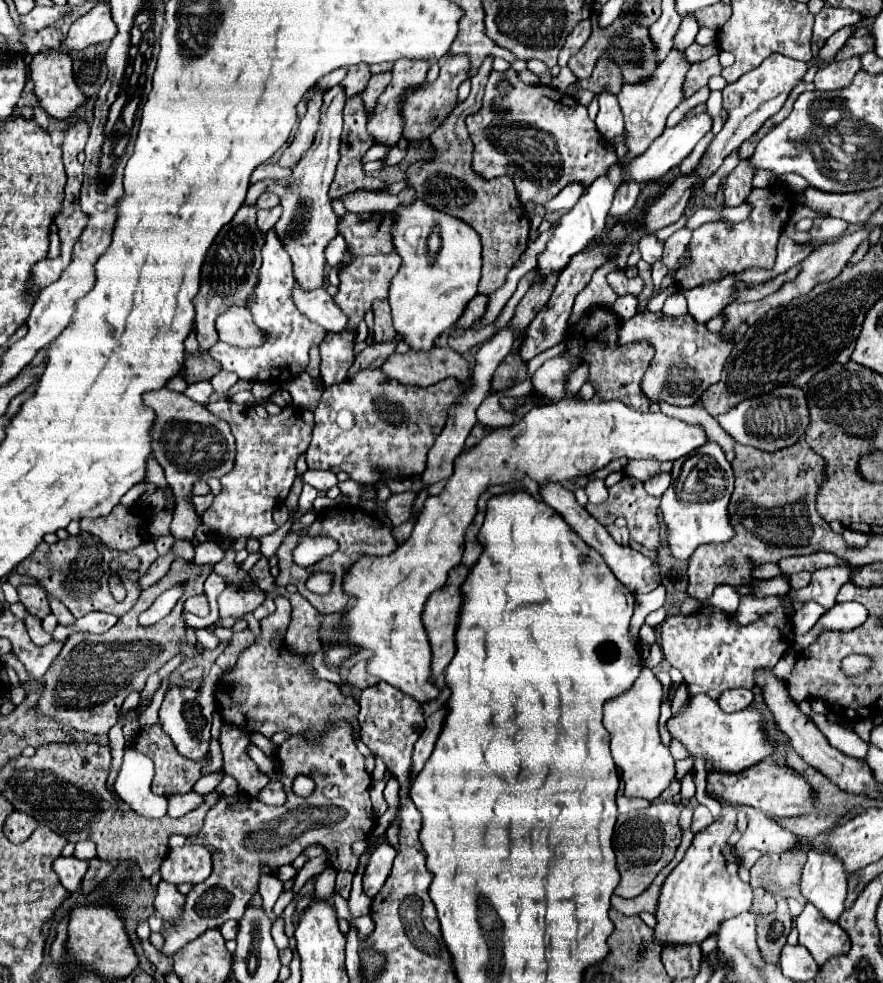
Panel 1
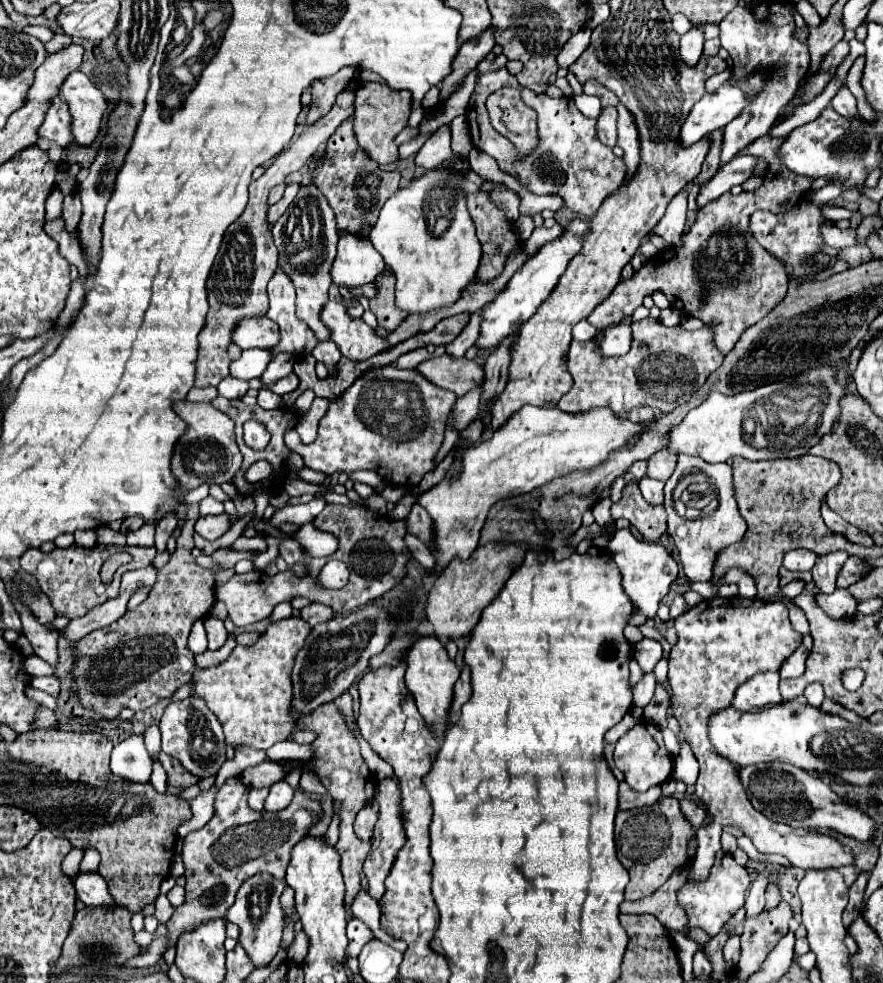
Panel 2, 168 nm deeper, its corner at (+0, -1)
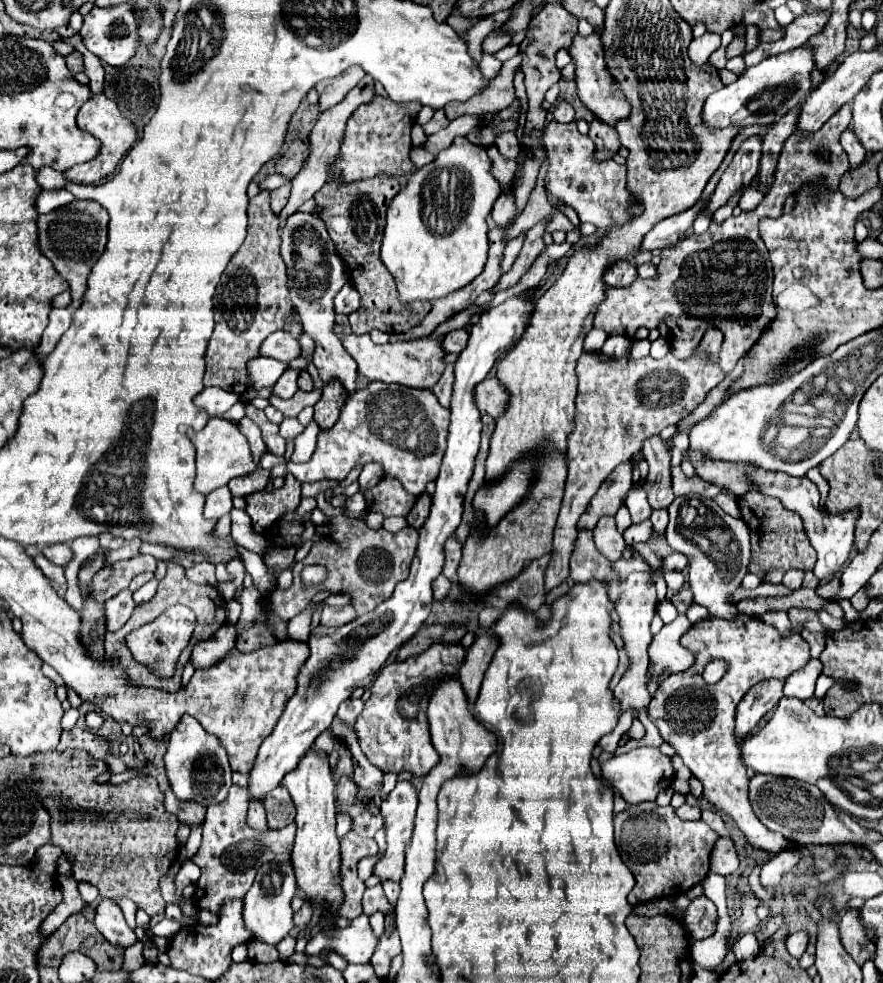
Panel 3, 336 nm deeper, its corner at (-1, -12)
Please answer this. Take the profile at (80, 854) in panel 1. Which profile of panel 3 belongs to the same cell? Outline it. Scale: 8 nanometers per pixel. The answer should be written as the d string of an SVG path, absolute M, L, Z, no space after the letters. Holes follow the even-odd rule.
M78 883L78 893L82 895L82 899L86 903L92 903L92 901L98 899L98 889L94 885L90 885L90 883Z

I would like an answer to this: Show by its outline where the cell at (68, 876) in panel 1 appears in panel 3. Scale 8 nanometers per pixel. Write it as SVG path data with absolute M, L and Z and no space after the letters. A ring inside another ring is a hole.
M102 899L98 903L94 925L112 945L130 947L130 945L134 945L138 941L134 929L128 927L120 907L112 899Z

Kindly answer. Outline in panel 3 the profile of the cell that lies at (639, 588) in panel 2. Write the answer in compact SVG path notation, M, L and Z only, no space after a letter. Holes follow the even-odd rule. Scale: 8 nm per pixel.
M672 553L664 559L664 569L658 569L658 571L652 571L652 575L656 573L664 573L664 571L684 571L688 565L686 557L682 553Z

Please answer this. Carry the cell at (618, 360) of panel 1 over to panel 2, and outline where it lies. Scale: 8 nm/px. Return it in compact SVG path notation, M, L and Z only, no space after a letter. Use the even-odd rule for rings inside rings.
M635 408L627 418L633 422L649 422L649 418L653 418L653 408Z

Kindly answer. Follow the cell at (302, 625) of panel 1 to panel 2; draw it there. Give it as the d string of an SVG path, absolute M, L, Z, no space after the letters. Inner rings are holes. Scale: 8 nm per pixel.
M309 604L301 608L301 618L313 628L321 622L329 622L333 618L333 610L329 610L329 606L323 606L323 604Z

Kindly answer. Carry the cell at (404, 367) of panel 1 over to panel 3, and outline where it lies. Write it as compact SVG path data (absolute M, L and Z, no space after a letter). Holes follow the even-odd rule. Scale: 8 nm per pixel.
M484 379L474 391L474 397L480 413L490 415L494 419L506 411L508 399L510 399L506 387L498 379Z

